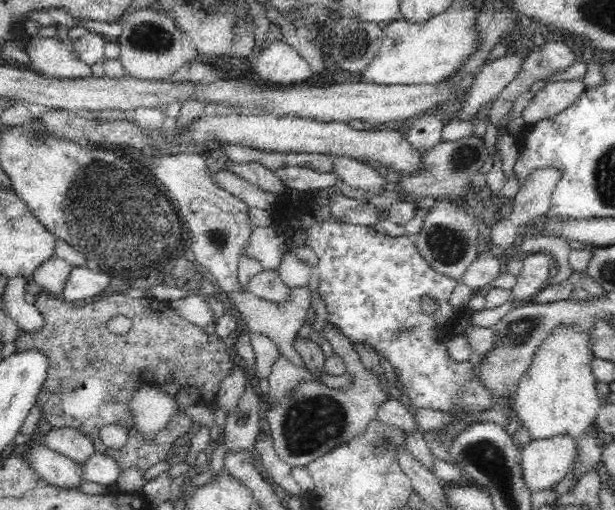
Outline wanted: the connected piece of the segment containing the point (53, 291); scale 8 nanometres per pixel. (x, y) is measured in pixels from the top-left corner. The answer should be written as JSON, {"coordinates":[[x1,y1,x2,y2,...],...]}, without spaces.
{"coordinates":[[56,256,49,257,32,272,32,280,49,295,60,298,71,269,72,266,63,259]]}

